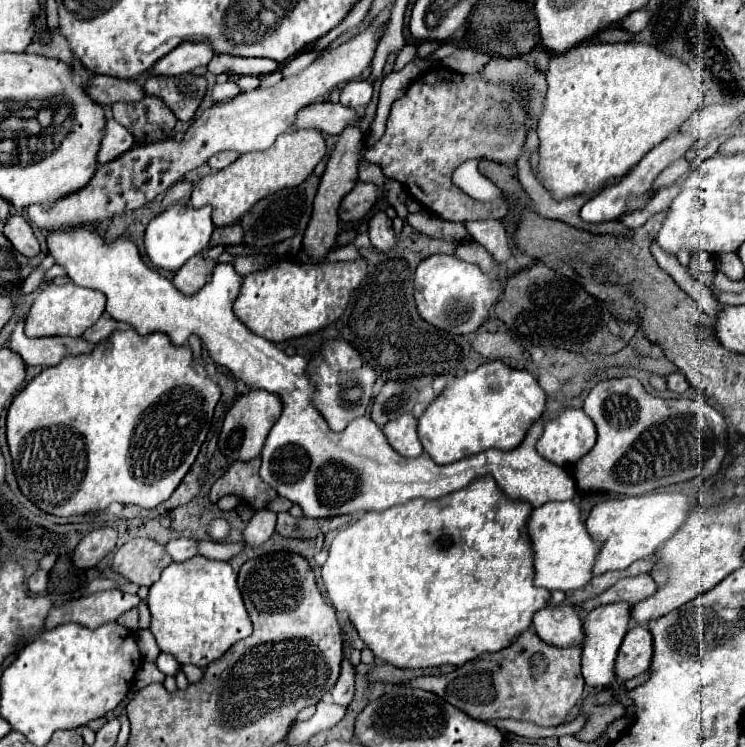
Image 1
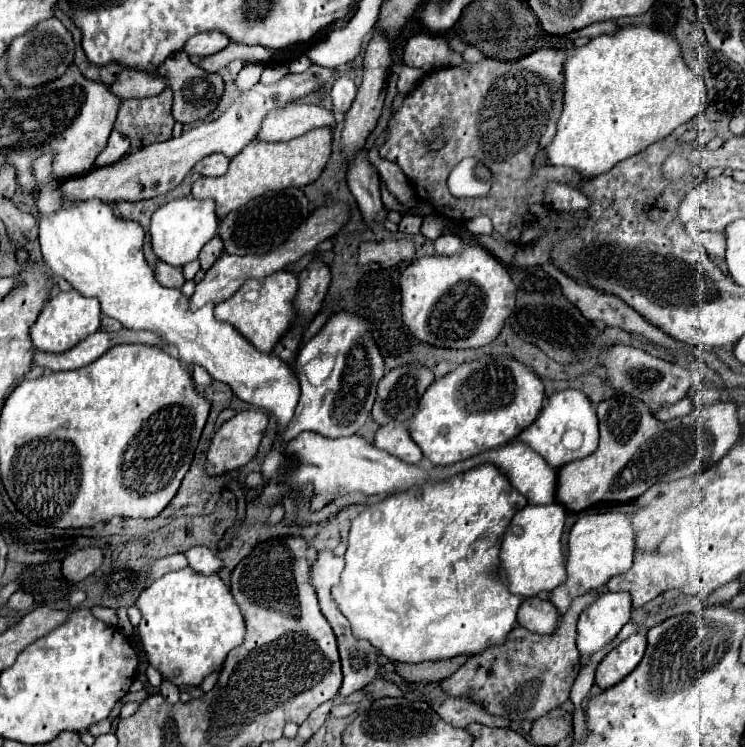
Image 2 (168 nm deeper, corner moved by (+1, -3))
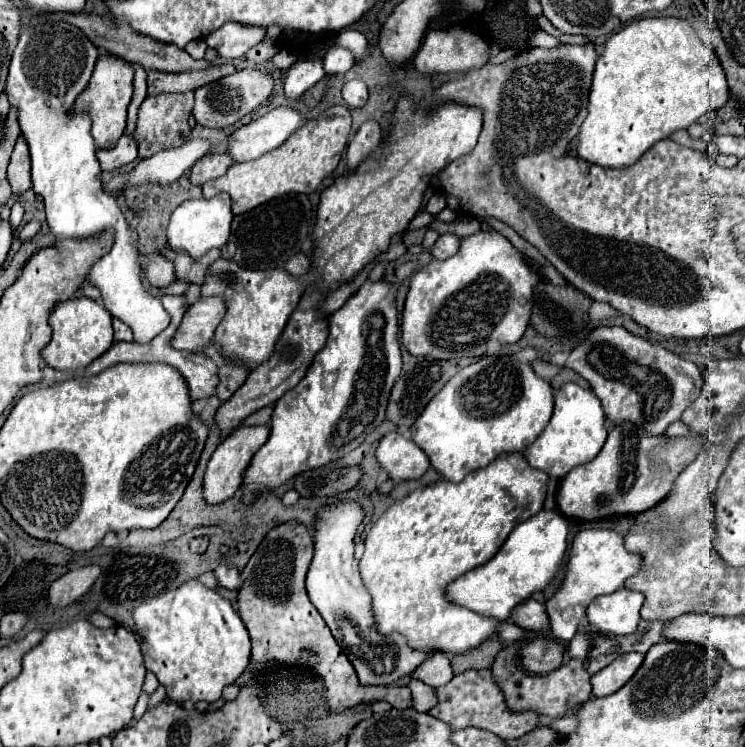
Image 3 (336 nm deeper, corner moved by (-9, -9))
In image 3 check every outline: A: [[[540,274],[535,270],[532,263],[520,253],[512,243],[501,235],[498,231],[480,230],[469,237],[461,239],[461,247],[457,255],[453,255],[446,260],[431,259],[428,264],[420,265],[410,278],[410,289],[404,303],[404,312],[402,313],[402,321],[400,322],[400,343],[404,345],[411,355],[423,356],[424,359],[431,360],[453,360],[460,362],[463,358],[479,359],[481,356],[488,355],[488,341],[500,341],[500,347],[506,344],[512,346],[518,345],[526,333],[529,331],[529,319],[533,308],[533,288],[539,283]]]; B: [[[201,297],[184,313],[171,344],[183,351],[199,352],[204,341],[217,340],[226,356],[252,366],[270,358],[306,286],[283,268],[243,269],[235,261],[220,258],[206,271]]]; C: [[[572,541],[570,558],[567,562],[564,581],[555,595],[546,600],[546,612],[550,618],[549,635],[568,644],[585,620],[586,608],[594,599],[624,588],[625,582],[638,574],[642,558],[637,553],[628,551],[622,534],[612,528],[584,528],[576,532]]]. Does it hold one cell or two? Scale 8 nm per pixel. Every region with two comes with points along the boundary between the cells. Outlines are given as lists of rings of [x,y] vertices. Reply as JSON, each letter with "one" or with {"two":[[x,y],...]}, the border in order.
{"A":"one","B":{"two":[[201,296],[216,294],[220,295],[225,301],[226,310],[215,328],[213,339]]},"C":"one"}

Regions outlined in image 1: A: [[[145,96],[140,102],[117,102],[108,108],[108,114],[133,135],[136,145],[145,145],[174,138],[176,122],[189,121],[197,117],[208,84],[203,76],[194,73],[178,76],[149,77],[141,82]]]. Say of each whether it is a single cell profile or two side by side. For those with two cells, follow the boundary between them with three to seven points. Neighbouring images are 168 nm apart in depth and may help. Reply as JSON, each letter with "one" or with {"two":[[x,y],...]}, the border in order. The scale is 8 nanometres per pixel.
{"A":{"two":[[145,95],[153,95],[159,98],[178,119]]}}

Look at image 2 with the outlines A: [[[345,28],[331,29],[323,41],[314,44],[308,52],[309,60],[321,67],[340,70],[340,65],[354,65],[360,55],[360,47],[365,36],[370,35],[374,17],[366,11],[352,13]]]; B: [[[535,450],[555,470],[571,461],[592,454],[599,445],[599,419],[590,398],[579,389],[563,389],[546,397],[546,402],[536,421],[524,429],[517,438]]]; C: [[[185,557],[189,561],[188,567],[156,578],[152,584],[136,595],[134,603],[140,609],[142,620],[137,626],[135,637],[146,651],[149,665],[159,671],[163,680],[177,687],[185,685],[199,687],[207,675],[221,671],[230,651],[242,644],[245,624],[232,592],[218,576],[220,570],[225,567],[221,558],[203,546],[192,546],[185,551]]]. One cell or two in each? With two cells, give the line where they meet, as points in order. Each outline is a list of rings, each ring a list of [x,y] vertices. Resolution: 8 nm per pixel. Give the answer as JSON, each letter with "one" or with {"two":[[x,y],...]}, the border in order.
{"A":"one","B":"one","C":{"two":[[188,566],[206,575],[214,572],[217,574]]}}

